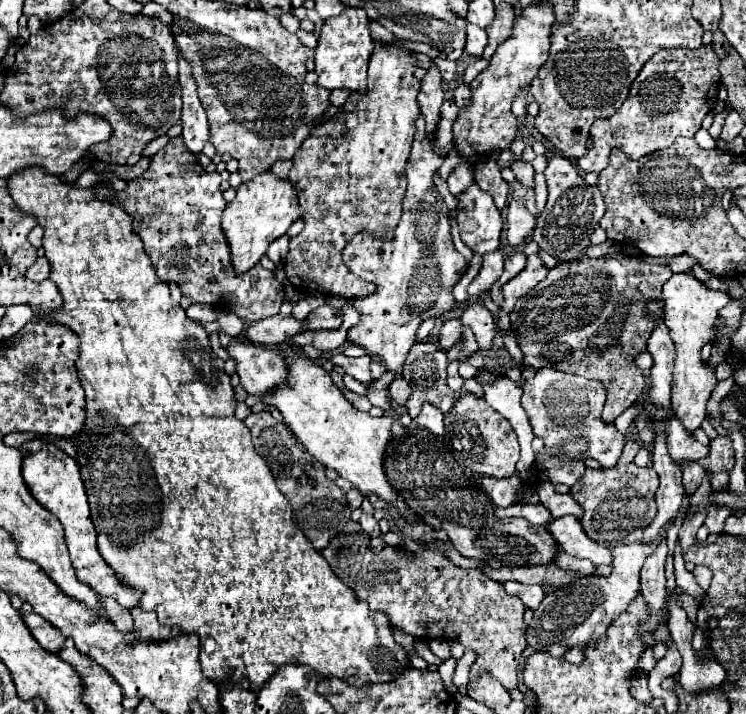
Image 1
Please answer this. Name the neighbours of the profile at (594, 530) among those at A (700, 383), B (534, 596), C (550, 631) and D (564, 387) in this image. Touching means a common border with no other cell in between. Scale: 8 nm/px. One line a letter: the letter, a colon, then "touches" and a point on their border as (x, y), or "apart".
A: apart
B: apart
C: touches (622, 543)
D: touches (618, 458)

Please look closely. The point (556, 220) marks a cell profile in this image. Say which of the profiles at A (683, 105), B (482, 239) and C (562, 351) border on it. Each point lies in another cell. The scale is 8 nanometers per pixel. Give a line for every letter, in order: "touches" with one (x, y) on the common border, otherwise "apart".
A: touches (577, 167)
B: apart
C: touches (571, 261)

